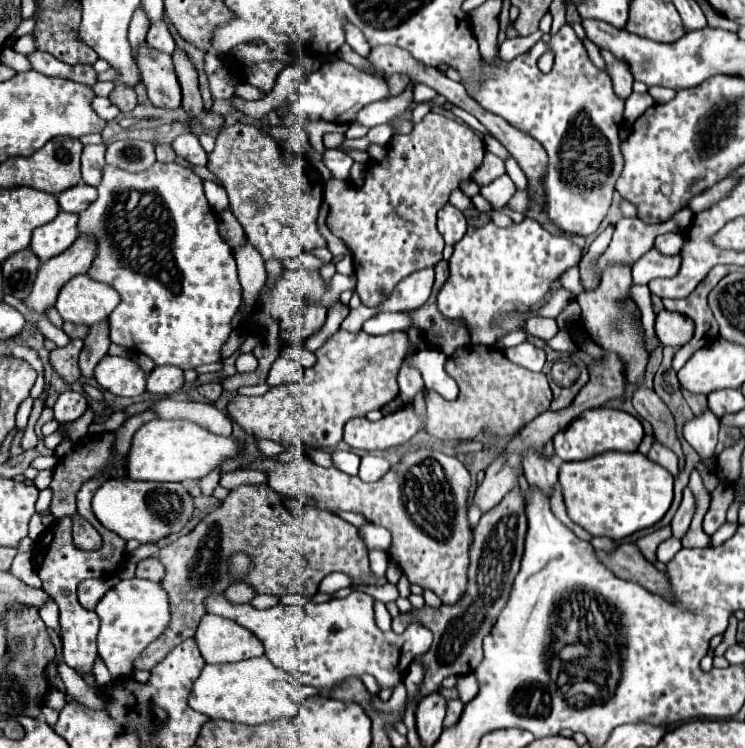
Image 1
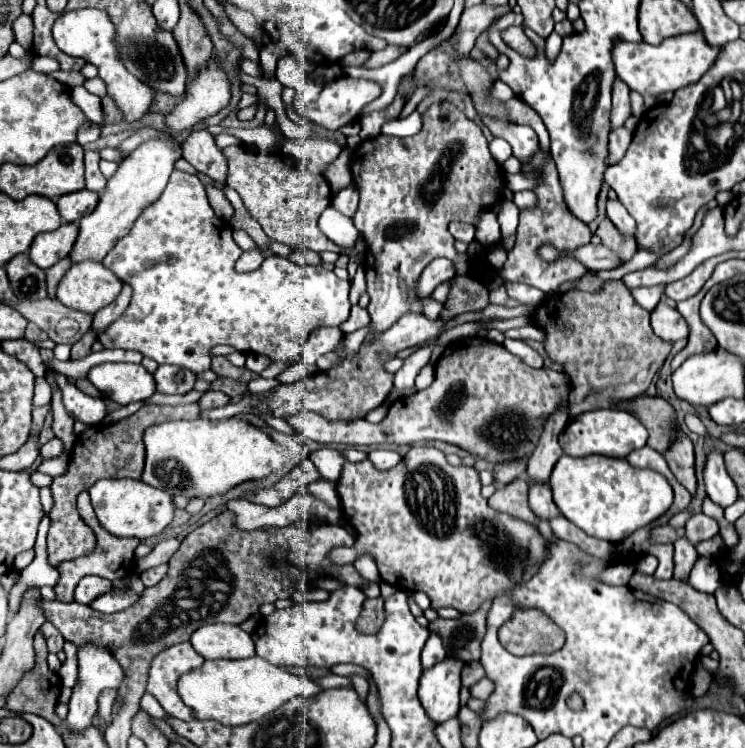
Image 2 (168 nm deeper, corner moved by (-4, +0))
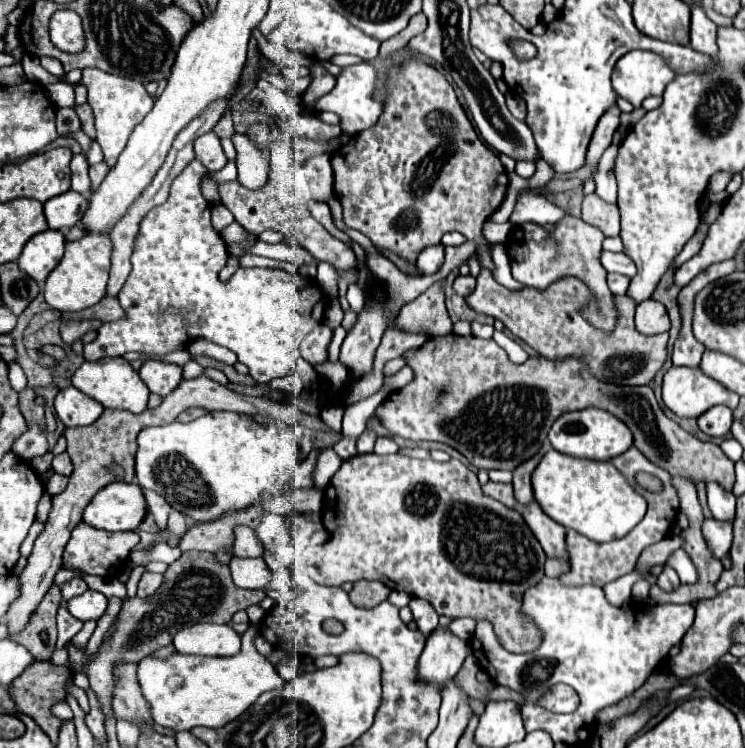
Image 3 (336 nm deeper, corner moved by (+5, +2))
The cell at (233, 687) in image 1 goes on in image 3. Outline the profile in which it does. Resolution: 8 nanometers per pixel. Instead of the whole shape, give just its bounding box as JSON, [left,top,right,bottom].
[137,624,285,732]

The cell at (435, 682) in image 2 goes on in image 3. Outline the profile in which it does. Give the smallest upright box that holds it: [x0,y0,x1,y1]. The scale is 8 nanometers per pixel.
[419,628,471,686]

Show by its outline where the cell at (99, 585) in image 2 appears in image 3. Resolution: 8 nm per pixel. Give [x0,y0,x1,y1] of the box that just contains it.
[61,578,89,600]

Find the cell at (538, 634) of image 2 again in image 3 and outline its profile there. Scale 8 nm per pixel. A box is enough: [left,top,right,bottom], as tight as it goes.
[307,454,545,652]

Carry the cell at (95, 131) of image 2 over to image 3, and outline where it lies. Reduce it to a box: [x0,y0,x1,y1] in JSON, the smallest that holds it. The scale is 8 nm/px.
[55,108,81,134]

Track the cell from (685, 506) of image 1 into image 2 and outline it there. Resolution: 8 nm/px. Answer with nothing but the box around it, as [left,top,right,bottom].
[674,536,698,580]

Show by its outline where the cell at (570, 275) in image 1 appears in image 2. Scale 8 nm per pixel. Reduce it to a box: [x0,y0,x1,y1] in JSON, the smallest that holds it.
[500,148,592,294]

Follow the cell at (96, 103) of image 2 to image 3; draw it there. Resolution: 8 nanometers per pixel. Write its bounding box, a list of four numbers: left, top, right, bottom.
[45,82,75,106]

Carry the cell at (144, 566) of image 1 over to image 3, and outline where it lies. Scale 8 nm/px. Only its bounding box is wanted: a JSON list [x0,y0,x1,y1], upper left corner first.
[137,572,163,598]

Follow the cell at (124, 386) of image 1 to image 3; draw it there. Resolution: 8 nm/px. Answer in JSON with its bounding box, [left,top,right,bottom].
[71,358,149,414]

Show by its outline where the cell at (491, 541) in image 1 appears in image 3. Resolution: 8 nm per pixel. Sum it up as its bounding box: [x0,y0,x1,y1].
[483,480,515,508]

